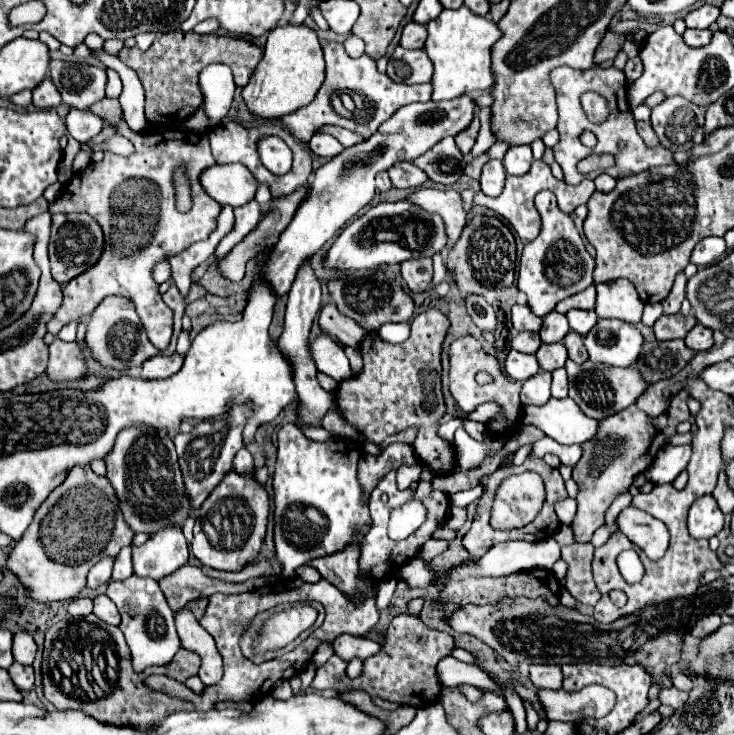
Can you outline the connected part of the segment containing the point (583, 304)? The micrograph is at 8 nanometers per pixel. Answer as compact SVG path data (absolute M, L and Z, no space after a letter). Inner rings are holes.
M590 286L590 288L586 288L584 292L574 294L574 296L566 298L566 300L562 300L562 302L556 306L556 312L566 314L566 312L568 312L568 310L572 310L572 308L592 310L592 308L594 308L594 300L596 300L596 288L594 288L594 286Z

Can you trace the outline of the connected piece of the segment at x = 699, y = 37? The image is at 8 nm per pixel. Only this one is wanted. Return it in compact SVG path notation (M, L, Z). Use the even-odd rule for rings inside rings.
M686 30L682 38L688 46L696 48L696 46L706 46L710 42L710 36L712 36L710 30Z

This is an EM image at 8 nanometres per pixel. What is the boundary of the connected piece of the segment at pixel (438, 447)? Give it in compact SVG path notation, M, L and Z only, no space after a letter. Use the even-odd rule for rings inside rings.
M432 308L412 320L412 334L404 344L390 344L376 332L370 332L358 346L362 356L366 356L366 368L338 386L338 406L344 418L350 420L352 414L352 426L356 426L358 432L372 442L382 444L386 436L408 426L418 426L414 452L426 468L442 476L456 468L454 446L436 434L438 420L444 414L444 398L440 390L440 352L448 326L448 318L440 310Z

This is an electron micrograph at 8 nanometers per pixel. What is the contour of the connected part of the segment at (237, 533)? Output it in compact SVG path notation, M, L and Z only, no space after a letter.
M232 468L198 510L194 524L192 554L202 562L202 566L214 570L242 570L260 552L260 546L266 536L268 514L270 496L264 490L264 486L256 482L254 470L240 474Z

